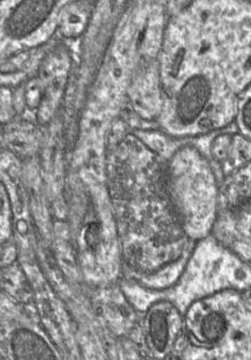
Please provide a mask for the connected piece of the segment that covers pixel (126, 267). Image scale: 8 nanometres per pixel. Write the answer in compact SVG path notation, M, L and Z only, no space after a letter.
M189 238L183 247L180 257L154 273L139 271L133 268L129 262L125 260L123 264L123 275L125 278L139 281L140 284L145 287L155 290L164 290L165 288L174 285L179 280L194 251L197 241L199 240Z

